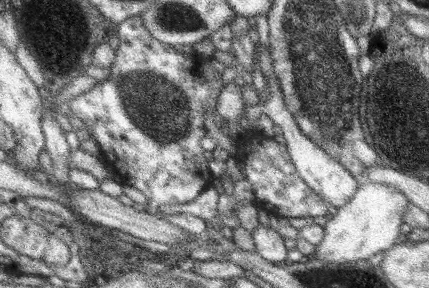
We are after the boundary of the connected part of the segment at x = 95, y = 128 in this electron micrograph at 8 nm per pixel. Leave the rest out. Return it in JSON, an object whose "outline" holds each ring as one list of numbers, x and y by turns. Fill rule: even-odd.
{"outline":[[137,18,123,20,116,30,119,42,114,50,114,59,108,66,107,78,69,100,69,110,93,136,92,140,95,140,108,168,114,168,127,186,139,190,145,197,147,208,144,212,161,219,159,206,190,202,213,179,207,170,199,140,206,135,203,125,205,111,211,114,213,122,219,127,225,124,225,120,215,112,215,99,224,85,221,74,209,64,209,58,198,61,193,53,177,52,173,47,151,38]]}

